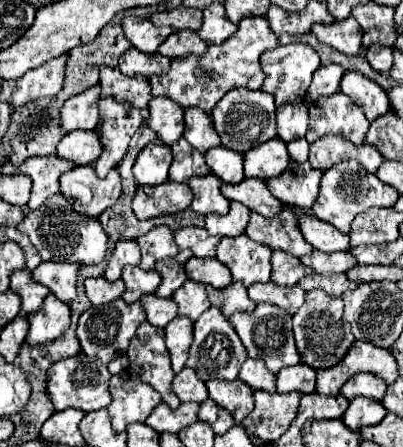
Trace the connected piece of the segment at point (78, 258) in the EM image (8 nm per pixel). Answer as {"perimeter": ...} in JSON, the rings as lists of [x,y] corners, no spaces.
{"perimeter":[[[61,193],[49,197],[39,209],[29,211],[17,229],[27,233],[43,261],[97,265],[105,259],[107,253],[107,233],[103,231],[99,219],[77,213]]]}

